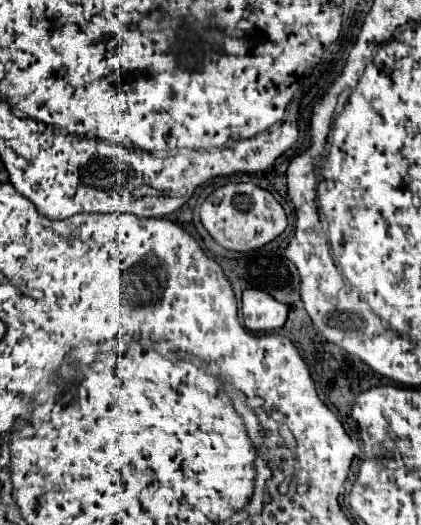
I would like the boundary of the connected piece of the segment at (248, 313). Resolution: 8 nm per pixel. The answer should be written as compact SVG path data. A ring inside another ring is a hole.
M247 288L243 292L243 324L251 332L269 334L279 330L287 320L287 306L269 298L267 292Z

